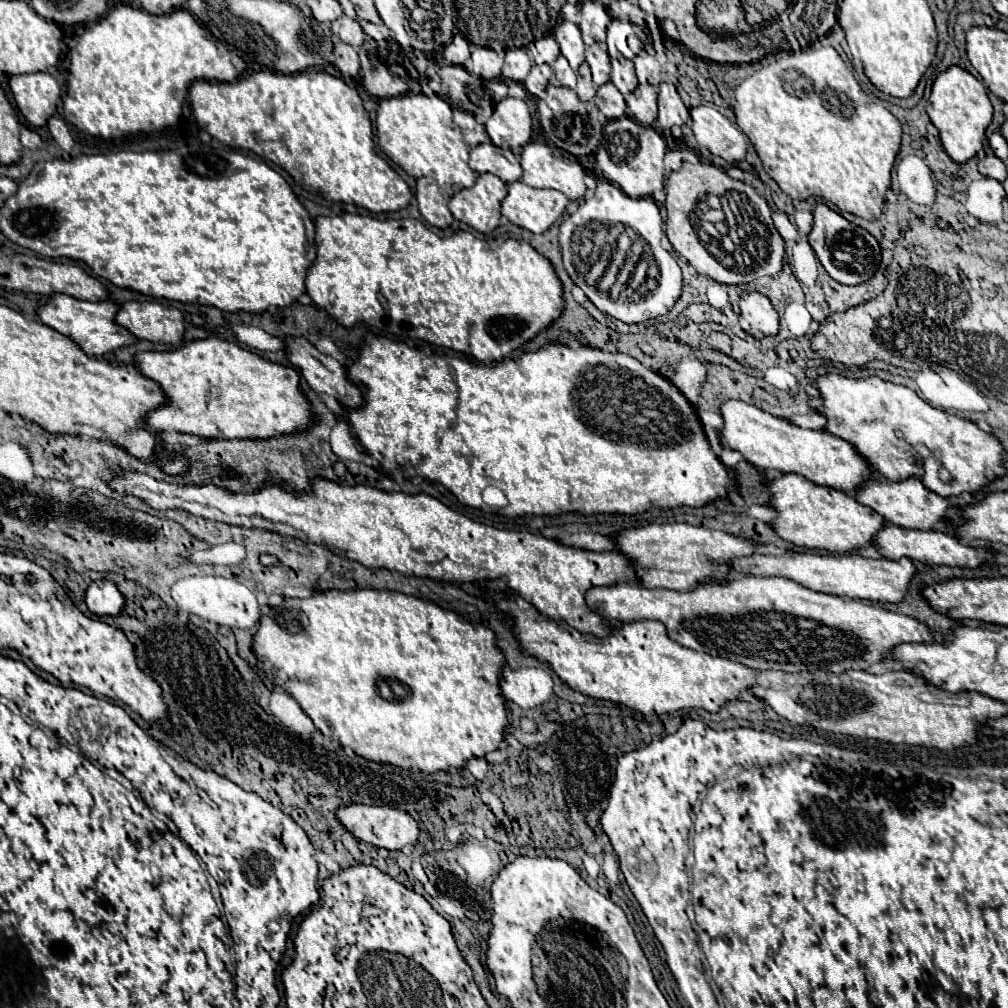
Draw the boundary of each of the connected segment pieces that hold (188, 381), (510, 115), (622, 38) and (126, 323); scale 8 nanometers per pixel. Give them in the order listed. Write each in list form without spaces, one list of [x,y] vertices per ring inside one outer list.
[[[220,337],[194,339],[172,351],[138,351],[134,363],[140,375],[156,381],[166,397],[166,403],[152,409],[144,425],[160,431],[178,431],[200,435],[206,439],[268,439],[302,431],[312,423],[310,403],[300,391],[300,375],[292,367],[270,363],[256,353]]]
[[[506,97],[500,103],[496,103],[495,107],[500,119],[512,131],[512,137],[510,137],[508,145],[510,147],[526,145],[530,141],[530,137],[532,137],[532,123],[530,123],[532,117],[530,117],[526,101],[514,99],[514,97]]]
[[[613,19],[607,28],[608,53],[616,55],[619,51],[625,58],[633,59],[644,47],[643,39],[638,36],[638,29],[640,30],[635,24]]]
[[[128,301],[122,303],[116,317],[116,325],[126,327],[138,339],[178,345],[184,335],[184,317],[176,307],[156,301]]]

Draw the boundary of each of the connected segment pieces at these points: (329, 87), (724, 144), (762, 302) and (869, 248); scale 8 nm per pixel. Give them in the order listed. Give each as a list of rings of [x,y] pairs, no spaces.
[[[269,69],[252,73],[234,83],[194,81],[190,85],[190,105],[198,125],[212,137],[232,149],[248,149],[267,161],[286,169],[304,189],[316,191],[330,201],[344,201],[366,207],[368,211],[398,211],[410,199],[410,187],[404,179],[376,153],[372,141],[372,123],[362,107],[356,89],[326,72],[302,71],[284,74]]]
[[[698,105],[690,109],[690,115],[694,137],[702,147],[730,163],[744,159],[748,151],[748,137],[722,113],[712,107]]]
[[[744,293],[738,301],[741,319],[750,325],[750,335],[756,339],[778,333],[778,313],[770,299],[762,293]]]
[[[818,203],[814,209],[814,225],[808,233],[808,241],[816,251],[826,273],[844,285],[860,285],[868,281],[880,265],[880,245],[878,241],[862,227],[846,221],[840,213],[832,211],[826,203]]]

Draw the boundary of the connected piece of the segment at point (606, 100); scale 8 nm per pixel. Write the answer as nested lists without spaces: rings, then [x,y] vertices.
[[[606,83],[598,89],[594,103],[608,119],[618,119],[626,113],[626,101],[624,101],[622,93],[612,83]]]

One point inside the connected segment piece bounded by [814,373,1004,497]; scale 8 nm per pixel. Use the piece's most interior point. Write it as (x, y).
(899, 435)

